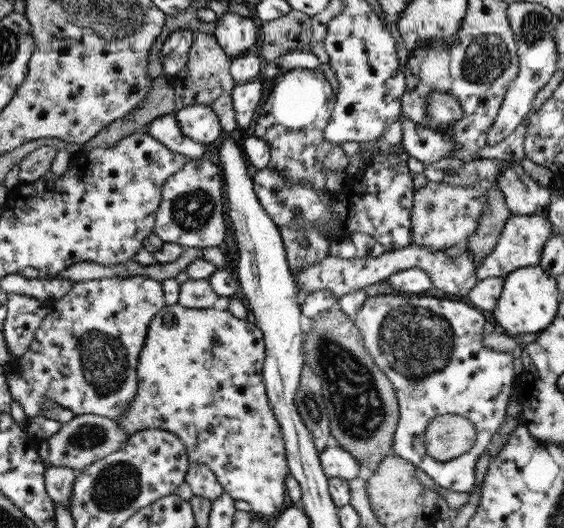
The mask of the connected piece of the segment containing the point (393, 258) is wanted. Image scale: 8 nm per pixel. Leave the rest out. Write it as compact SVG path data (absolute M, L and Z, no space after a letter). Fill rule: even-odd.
M466 242L457 243L457 245L451 245L445 249L431 249L431 247L423 247L423 245L413 243L405 248L387 250L377 257L344 259L327 256L321 261L309 263L308 266L304 266L293 276L298 292L304 296L321 289L329 289L339 300L344 294L353 292L355 289L365 289L366 286L384 281L397 272L411 268L425 270L437 290L460 298L471 292L471 289L478 282L475 261L467 249Z

